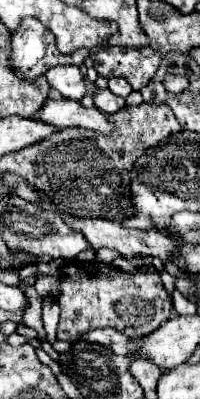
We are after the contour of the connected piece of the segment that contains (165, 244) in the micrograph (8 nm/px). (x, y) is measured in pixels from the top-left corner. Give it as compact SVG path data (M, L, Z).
M68 216L66 222L80 230L96 250L114 248L128 260L134 256L156 256L168 262L172 254L176 254L176 246L172 246L172 240L160 230L136 230L100 218L80 220Z

